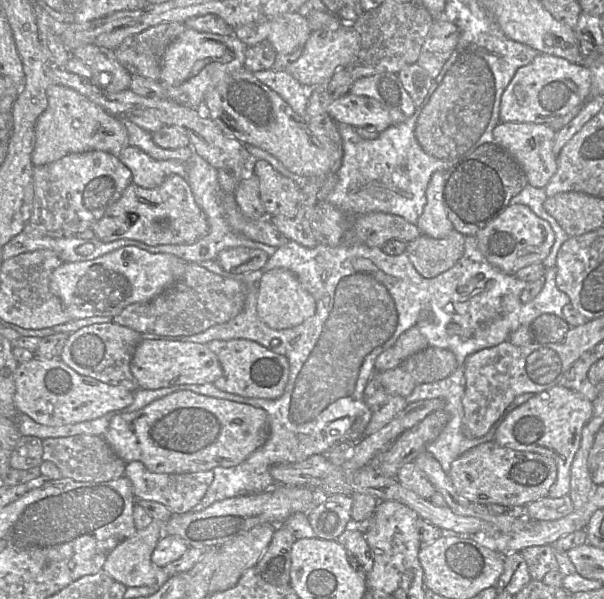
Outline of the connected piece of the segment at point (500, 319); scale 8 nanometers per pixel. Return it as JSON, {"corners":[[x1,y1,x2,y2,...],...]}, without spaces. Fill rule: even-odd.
{"corners":[[464,236,462,257,453,267,433,278,421,276,406,252,388,255,381,248,365,244,357,244,356,250,344,250,339,246,329,247,323,244,307,248,293,240,279,247,268,258,263,268,257,271,231,274,226,272,216,259,198,262,198,265,217,275,240,281,246,290,243,309,231,320,198,334,165,336,141,333,141,339,199,344,232,339,257,342,288,359,289,377,284,393,279,398,268,400,242,397,221,391,213,383,183,384,153,390,139,388,133,392,134,401,131,405,90,421,46,426,35,422,24,413,18,413,16,425,20,434,35,436,41,440,80,434,103,437,114,416,136,411,156,399,181,390,263,409,270,419,269,438,239,464,212,469,212,483,200,502,191,510,201,511,216,501,260,493,277,485,269,472,274,464,301,462,315,454,326,455,341,443,355,444,361,440,371,419,371,410,364,401,364,389,375,373,375,360,380,353,392,347,403,332,417,327,429,346,448,349,456,357,456,369,451,375,436,382,417,384,406,397,407,404,433,398,444,401,443,409,449,415,449,420,440,435,430,442,425,450,440,463,443,471,449,474,456,458,482,443,493,440,496,429,504,418,535,395,524,393,517,396,484,436,475,439,465,437,462,433,462,398,465,392,466,357,507,341,521,325,531,325,542,314,562,317,563,307,570,303,568,295,556,286,555,266,546,269,541,291,528,303,522,303,519,296,527,282,515,274,505,274,491,265,479,250,476,236],[275,268,284,268,295,274,302,287,316,302,314,315,292,328,272,329,257,314,260,280,265,272],[423,311,430,312,435,322,419,321,419,315]]}

